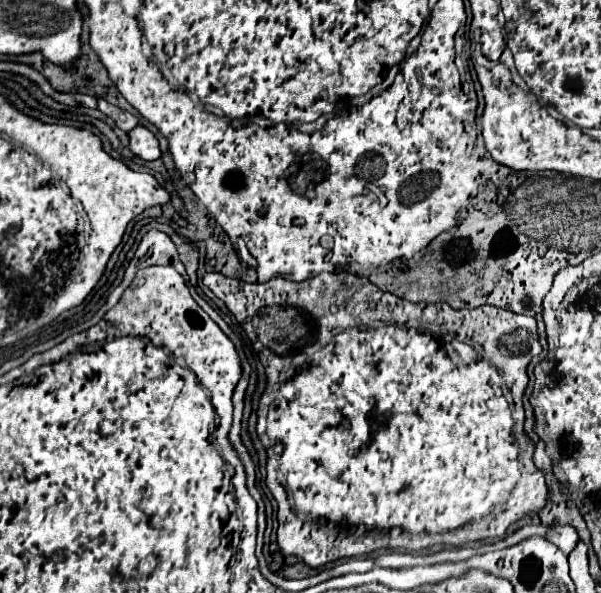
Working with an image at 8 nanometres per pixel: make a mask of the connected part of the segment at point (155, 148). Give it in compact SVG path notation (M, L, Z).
M135 127L131 133L129 133L129 139L131 139L131 151L141 157L143 161L155 161L161 157L161 149L159 149L159 141L157 137L145 129L145 127Z

